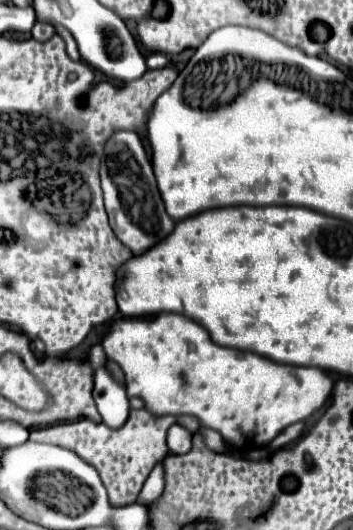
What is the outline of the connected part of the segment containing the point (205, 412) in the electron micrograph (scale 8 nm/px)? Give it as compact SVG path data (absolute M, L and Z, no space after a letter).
M159 313L145 319L117 319L101 345L107 359L121 367L129 397L141 397L145 407L155 415L195 415L205 427L219 431L223 439L235 447L245 447L241 443L253 443L255 429L257 447L267 445L285 427L305 421L319 411L333 389L333 379L317 367L283 365L249 351L215 345L205 327L179 313Z

